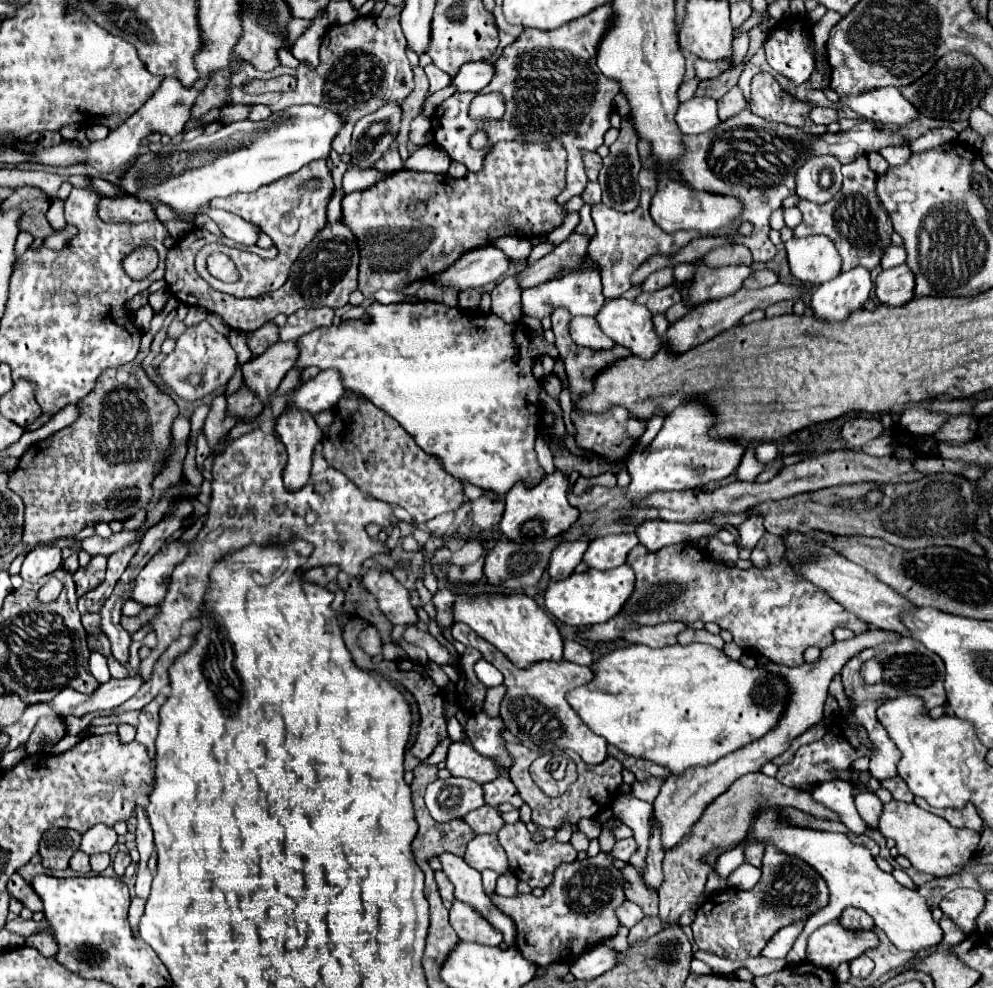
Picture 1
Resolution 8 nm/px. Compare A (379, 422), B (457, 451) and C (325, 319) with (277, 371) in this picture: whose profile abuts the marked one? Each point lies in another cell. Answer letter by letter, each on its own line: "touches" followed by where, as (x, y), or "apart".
A: apart
B: touches (298, 353)
C: touches (288, 341)

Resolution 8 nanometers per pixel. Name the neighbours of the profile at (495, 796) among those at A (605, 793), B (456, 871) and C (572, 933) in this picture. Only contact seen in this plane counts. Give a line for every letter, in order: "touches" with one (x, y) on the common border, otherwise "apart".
A: touches (516, 789)
B: apart
C: apart

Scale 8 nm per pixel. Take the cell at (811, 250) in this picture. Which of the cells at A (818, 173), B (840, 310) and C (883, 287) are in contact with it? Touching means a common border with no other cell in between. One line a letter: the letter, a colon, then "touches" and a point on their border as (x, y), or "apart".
A: apart
B: touches (829, 280)
C: apart

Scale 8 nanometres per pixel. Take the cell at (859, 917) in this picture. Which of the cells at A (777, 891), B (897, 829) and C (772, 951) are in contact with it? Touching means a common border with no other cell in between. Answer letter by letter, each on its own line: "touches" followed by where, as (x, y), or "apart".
A: apart
B: apart
C: apart

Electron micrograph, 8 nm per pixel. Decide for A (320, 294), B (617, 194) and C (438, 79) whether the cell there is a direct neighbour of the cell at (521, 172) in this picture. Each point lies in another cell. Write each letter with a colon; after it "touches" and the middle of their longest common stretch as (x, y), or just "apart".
A: touches (358, 250)
B: apart
C: apart

